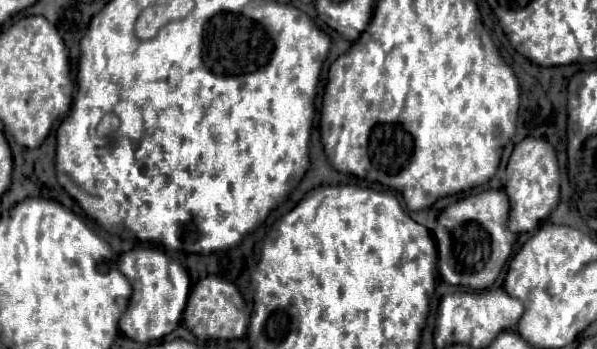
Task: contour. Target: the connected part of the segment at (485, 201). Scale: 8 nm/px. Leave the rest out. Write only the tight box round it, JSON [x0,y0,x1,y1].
[433,191,515,289]

